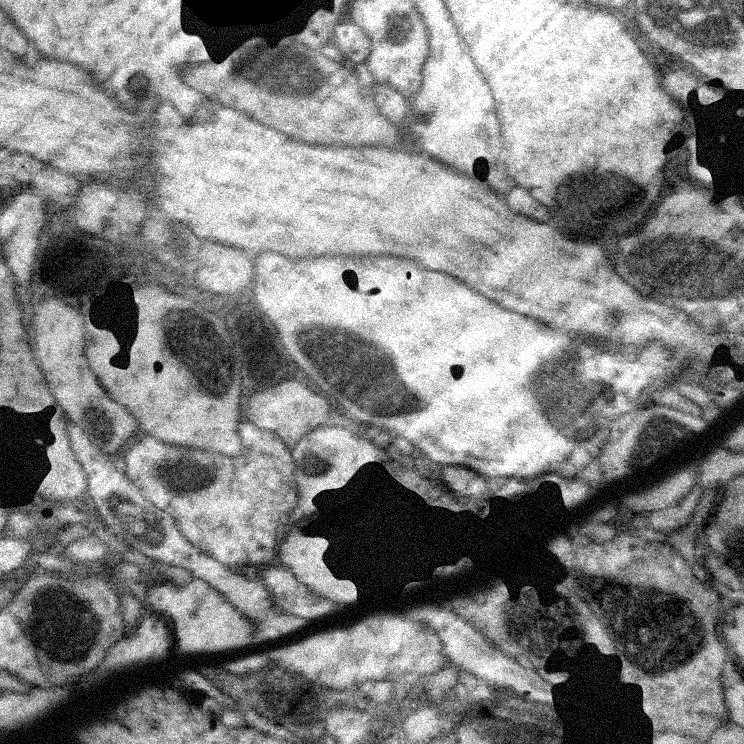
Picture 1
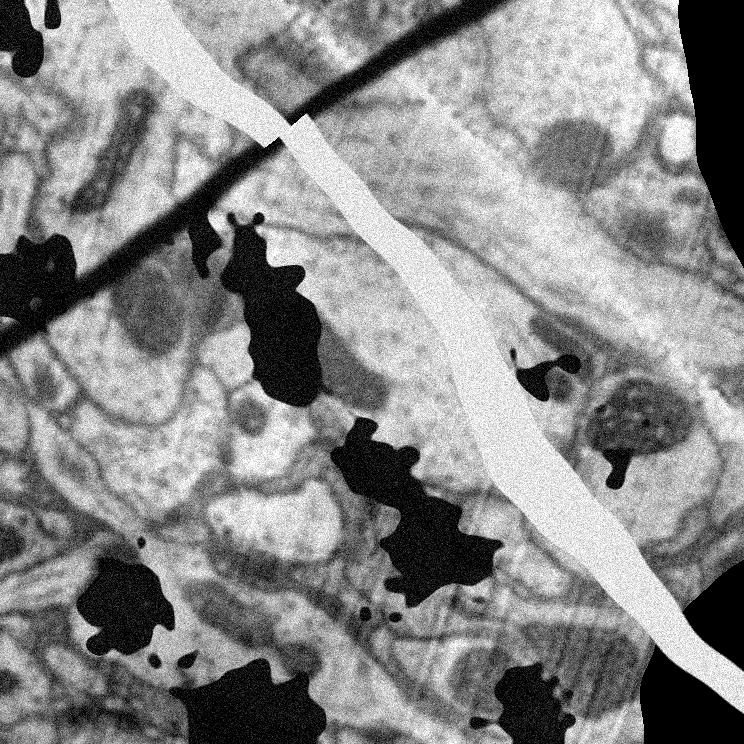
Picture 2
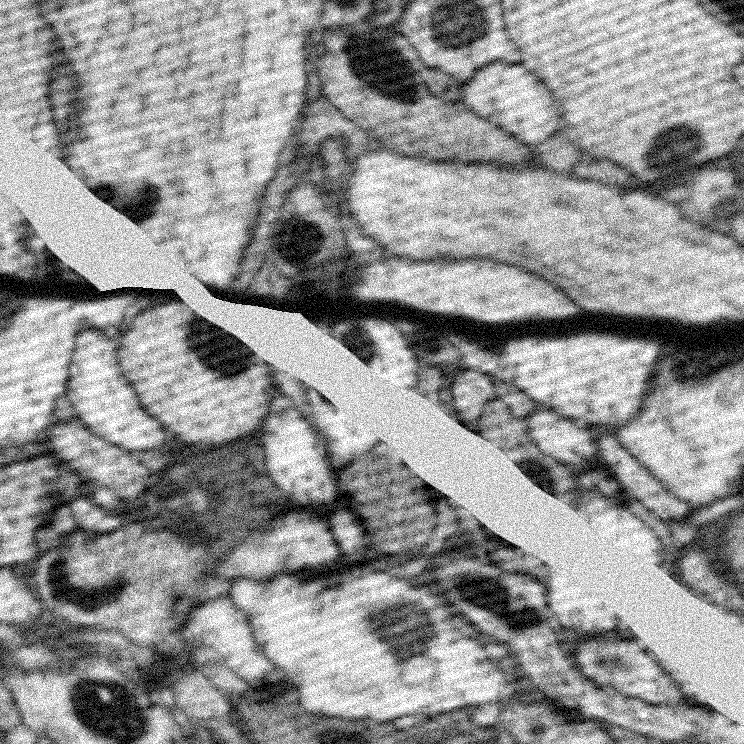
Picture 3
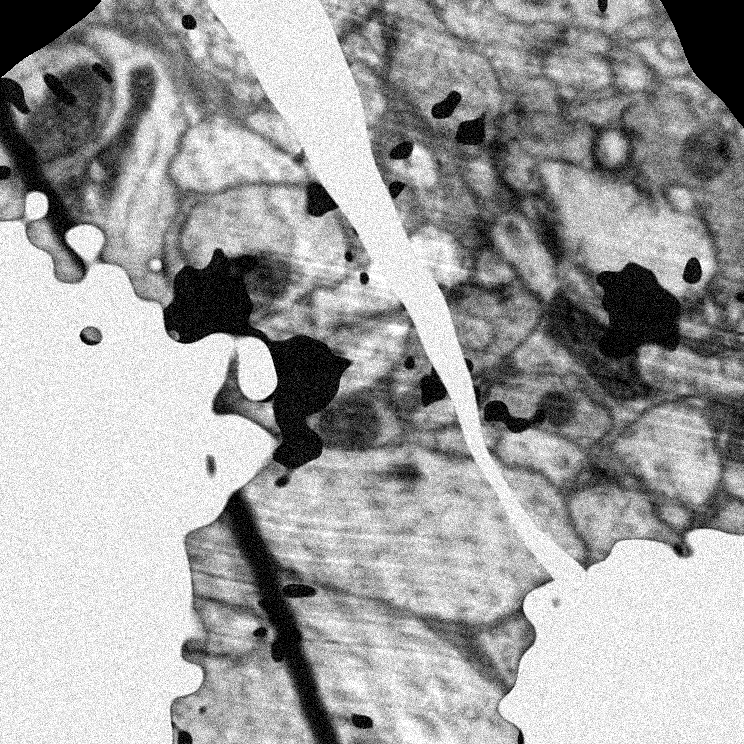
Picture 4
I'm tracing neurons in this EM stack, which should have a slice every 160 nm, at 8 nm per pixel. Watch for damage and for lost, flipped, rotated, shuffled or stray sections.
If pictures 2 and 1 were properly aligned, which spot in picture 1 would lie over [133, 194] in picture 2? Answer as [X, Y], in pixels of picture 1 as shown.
[135, 190]

